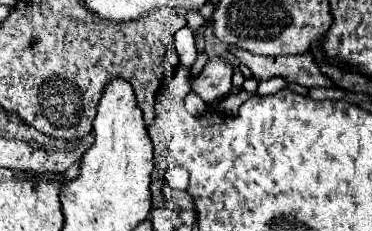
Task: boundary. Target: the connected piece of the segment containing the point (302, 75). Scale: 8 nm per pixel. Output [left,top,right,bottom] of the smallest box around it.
[230,48,332,88]

